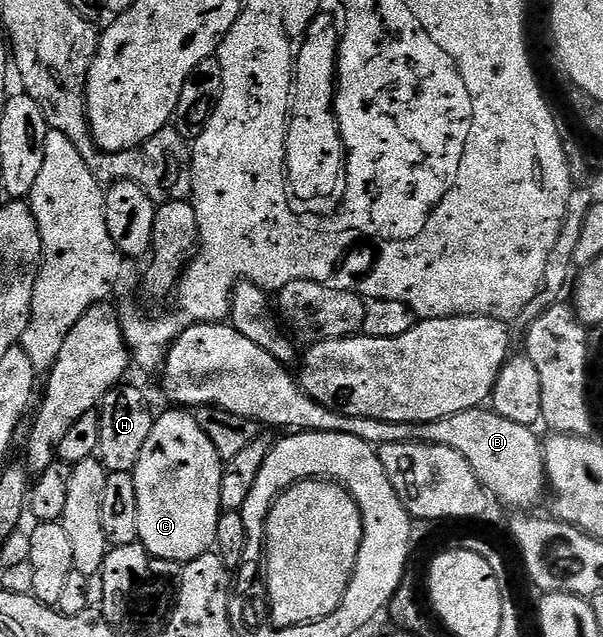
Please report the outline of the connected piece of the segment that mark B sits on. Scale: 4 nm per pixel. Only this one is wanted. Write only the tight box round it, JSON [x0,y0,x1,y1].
[161,322,547,511]

